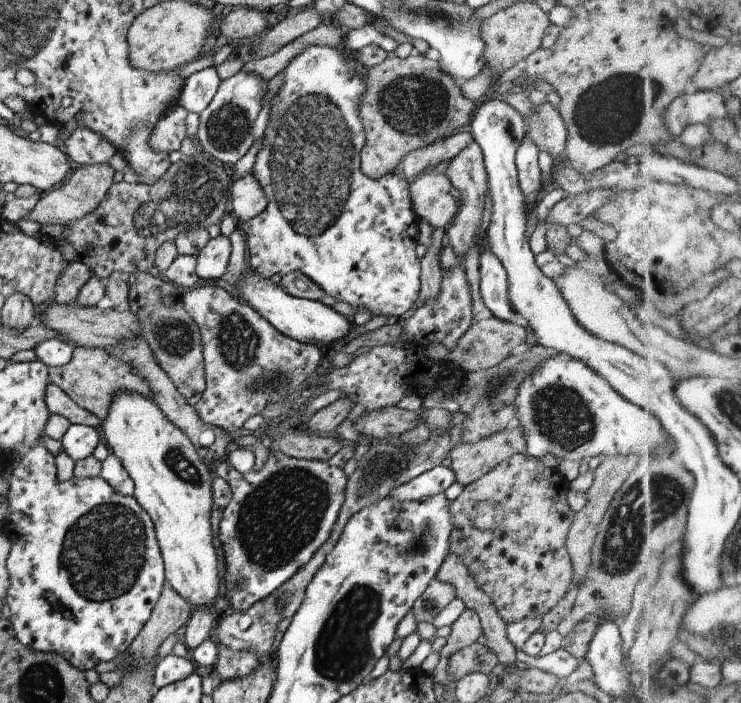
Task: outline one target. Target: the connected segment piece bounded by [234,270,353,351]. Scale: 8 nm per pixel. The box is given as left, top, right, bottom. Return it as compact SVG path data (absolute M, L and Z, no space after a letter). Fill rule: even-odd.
M249 271L238 280L239 284L234 286L242 291L242 296L248 304L282 334L327 351L334 342L342 340L349 333L353 324L333 307L324 305L321 301L296 298L288 294L280 285L274 285L271 280L260 277L254 271Z

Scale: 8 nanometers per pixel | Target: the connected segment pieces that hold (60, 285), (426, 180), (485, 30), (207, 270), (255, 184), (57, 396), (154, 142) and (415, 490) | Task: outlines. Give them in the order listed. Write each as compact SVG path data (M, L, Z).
M82 261L68 262L68 266L60 273L55 284L56 303L72 304L80 288L94 274Z
M428 169L411 180L409 191L413 209L425 218L434 230L444 229L458 212L459 203L450 194L452 183L444 174Z
M518 1L509 6L505 5L505 8L499 9L492 16L484 19L479 28L479 35L486 46L483 56L490 66L484 72L497 77L515 64L521 65L522 60L531 52L541 48L545 30L550 23L548 13L542 11L536 2L529 1Z
M218 235L211 238L197 254L197 275L204 280L224 278L231 255L229 237Z
M250 171L231 186L232 208L240 224L250 221L267 206L268 199L255 174Z
M49 384L45 396L50 414L64 416L71 424L94 428L101 422L95 414L80 408L59 386Z
M176 106L163 114L154 125L149 136L149 145L158 153L179 150L182 140L187 137L186 119L189 111Z
M447 463L419 474L402 486L391 490L390 496L401 501L420 501L444 493L455 482L455 474Z

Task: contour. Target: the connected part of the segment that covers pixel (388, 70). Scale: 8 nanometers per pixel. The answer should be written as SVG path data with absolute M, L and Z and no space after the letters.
M390 52L380 64L364 70L364 74L363 79L367 83L367 89L359 98L357 108L365 130L365 143L360 158L362 172L373 179L390 173L402 157L414 149L431 145L434 141L442 140L457 130L469 128L479 103L466 99L462 95L460 83L443 72L439 61L428 59L426 55L414 53L403 59L396 53Z

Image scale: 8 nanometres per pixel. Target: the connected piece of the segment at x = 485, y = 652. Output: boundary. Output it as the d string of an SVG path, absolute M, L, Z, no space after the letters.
M478 642L472 643L461 651L456 651L448 660L450 682L476 671L489 675L492 668L499 663L496 653L487 645Z

